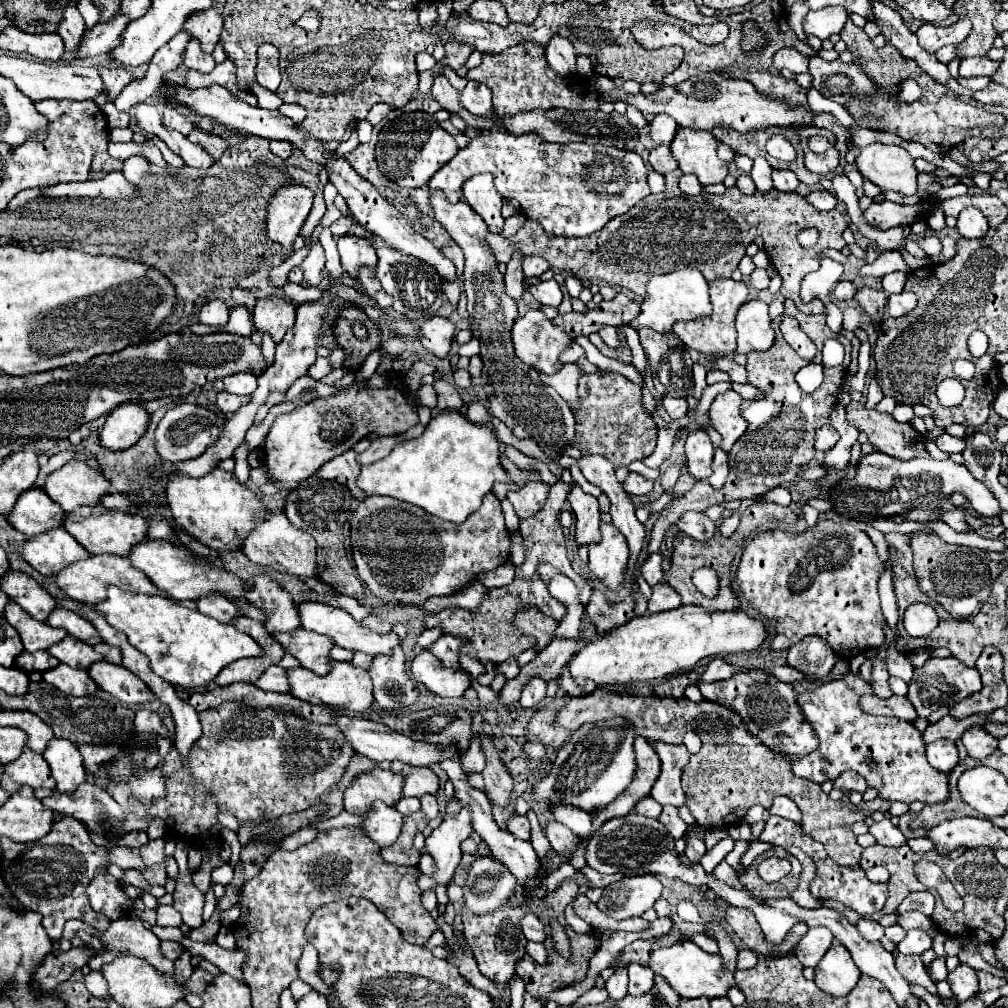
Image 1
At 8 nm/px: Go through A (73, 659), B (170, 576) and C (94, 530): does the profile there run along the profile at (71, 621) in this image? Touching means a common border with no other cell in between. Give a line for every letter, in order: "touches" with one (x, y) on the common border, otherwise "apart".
A: touches (80, 640)
B: apart
C: apart

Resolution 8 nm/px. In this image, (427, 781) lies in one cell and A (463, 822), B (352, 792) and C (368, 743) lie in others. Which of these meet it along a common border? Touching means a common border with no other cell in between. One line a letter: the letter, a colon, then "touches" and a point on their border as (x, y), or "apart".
A: apart
B: touches (398, 773)
C: touches (408, 764)

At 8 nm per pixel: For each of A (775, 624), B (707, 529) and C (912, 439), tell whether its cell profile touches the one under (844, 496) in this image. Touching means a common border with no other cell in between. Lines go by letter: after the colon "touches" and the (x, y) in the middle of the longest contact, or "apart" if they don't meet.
A: touches (853, 525)
B: apart
C: touches (900, 458)

